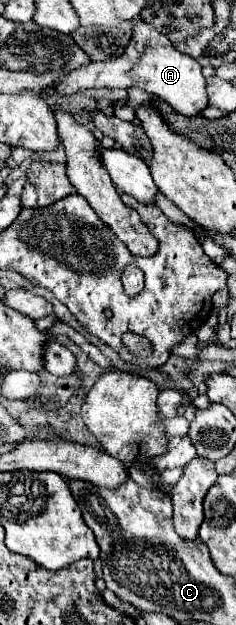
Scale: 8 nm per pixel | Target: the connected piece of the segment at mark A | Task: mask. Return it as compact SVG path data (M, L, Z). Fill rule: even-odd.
M143 20L133 26L133 38L121 56L105 62L87 64L85 68L61 76L57 88L53 88L53 94L67 96L75 94L77 90L89 88L141 88L151 96L165 100L171 108L175 108L175 112L183 116L197 116L209 106L205 78L201 74L199 62L175 50L169 38L165 38L157 28Z

